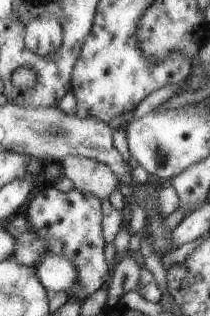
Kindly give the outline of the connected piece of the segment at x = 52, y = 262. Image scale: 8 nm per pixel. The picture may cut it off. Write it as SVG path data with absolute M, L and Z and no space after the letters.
M47 252L36 267L36 274L46 291L53 295L57 291L68 291L75 283L77 268L66 255Z

